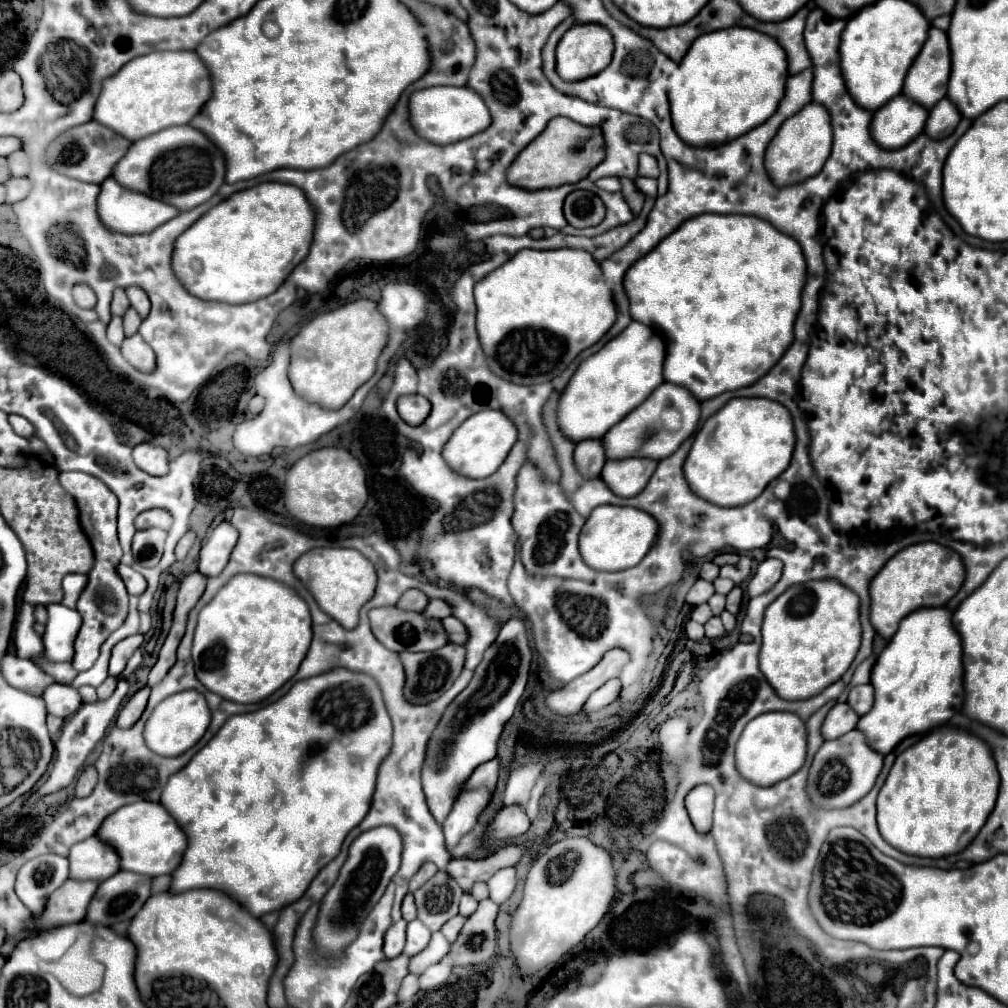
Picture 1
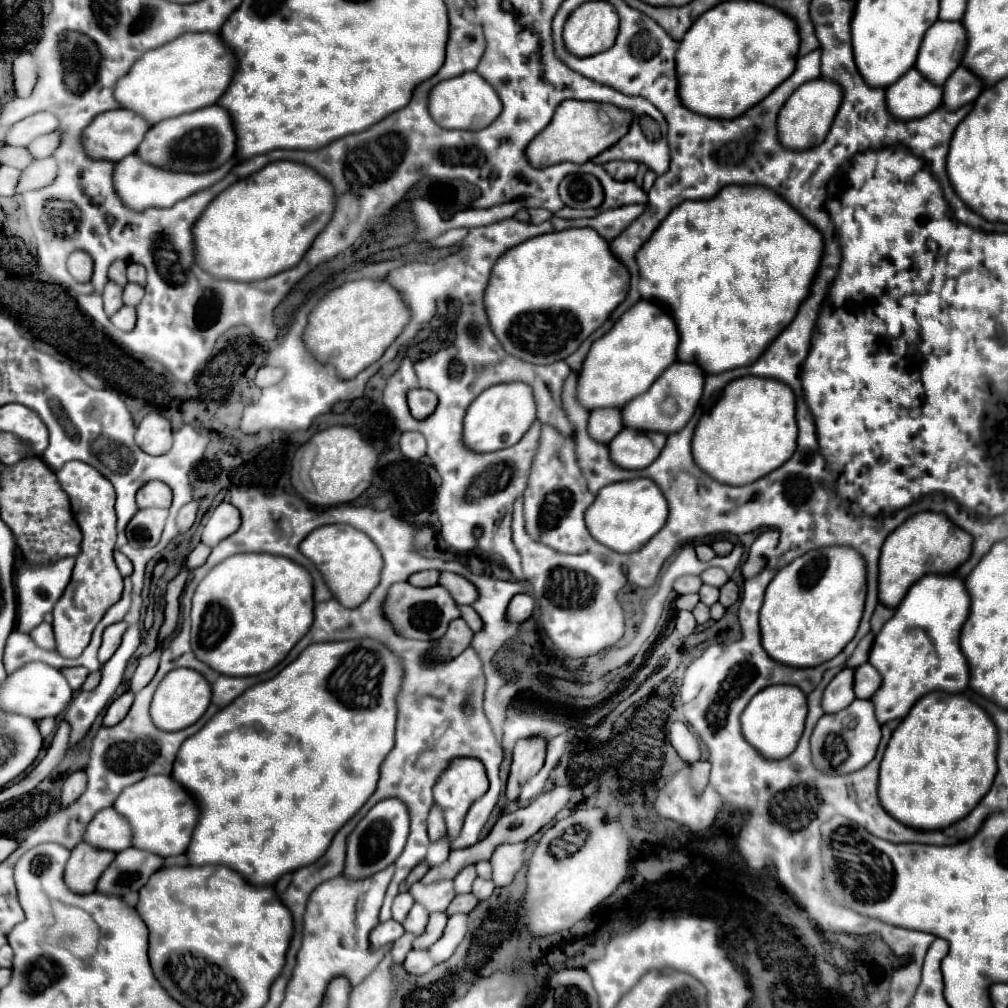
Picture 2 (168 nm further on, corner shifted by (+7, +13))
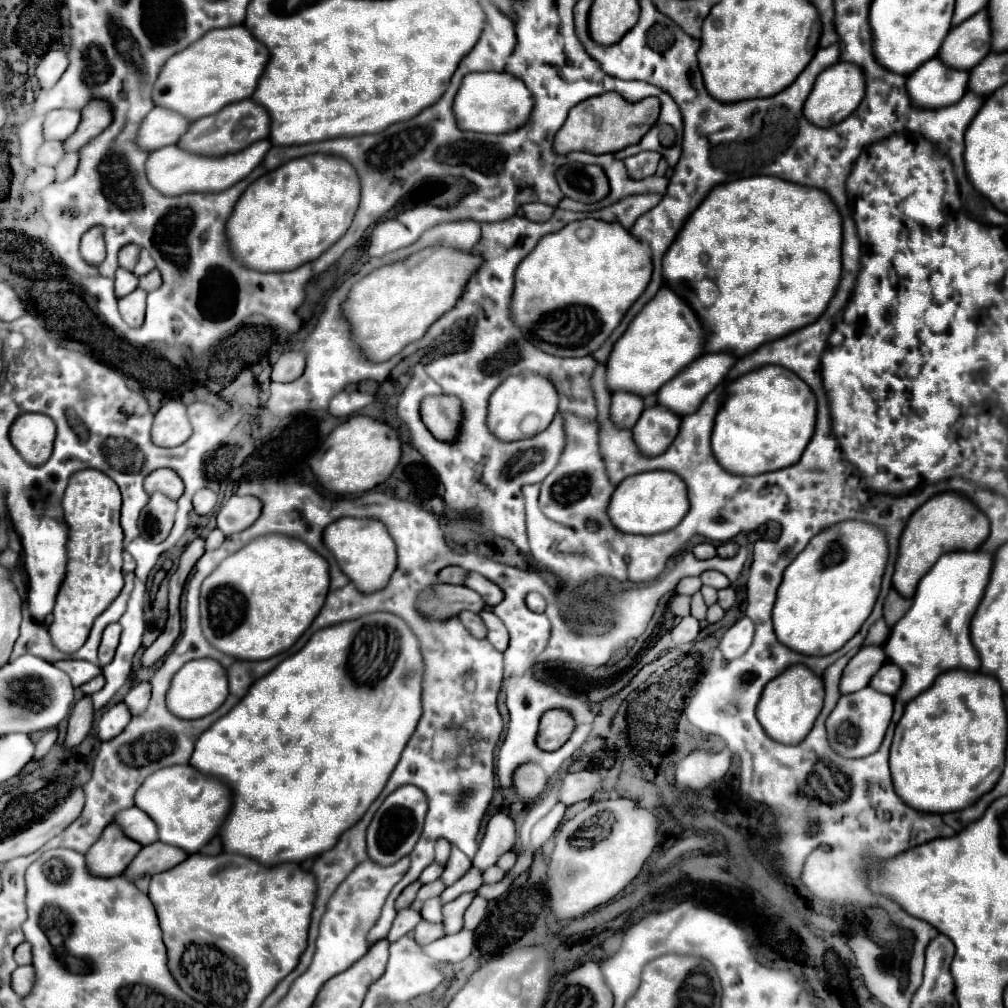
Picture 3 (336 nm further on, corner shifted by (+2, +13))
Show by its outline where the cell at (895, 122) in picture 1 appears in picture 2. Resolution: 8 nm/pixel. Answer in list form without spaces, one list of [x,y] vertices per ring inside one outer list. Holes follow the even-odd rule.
[[[910,68],[898,82],[888,86],[886,104],[896,118],[912,120],[940,108],[942,92],[942,86],[932,84],[916,68]]]

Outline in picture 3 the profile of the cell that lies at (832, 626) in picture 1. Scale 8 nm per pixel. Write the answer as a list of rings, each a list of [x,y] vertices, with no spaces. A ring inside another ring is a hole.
[[[841,522],[817,534],[783,574],[773,606],[777,640],[805,656],[841,650],[869,618],[887,562],[885,534],[865,522]]]

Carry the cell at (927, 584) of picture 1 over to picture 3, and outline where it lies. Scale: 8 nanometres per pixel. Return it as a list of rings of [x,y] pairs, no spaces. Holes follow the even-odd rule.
[[[937,494],[927,500],[919,510],[909,518],[901,538],[899,538],[899,556],[895,562],[893,588],[911,598],[915,594],[917,582],[931,570],[931,566],[939,560],[939,556],[951,550],[977,550],[989,536],[989,520],[961,494]],[[915,582],[915,588],[913,588]]]

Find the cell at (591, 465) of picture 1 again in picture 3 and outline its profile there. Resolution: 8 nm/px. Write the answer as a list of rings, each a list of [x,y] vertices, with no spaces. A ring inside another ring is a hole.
[[[615,392],[611,398],[611,420],[621,430],[635,426],[643,412],[643,398],[629,392]]]

